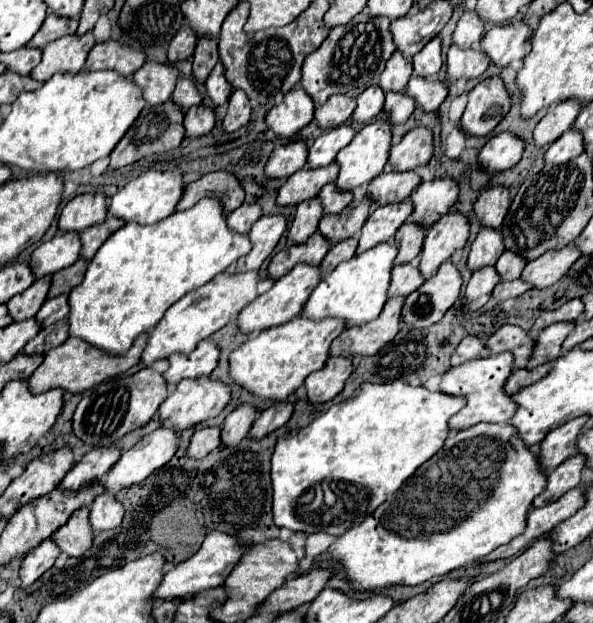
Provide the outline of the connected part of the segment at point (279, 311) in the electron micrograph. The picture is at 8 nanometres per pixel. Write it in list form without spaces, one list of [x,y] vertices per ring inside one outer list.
[[[295,264],[295,268],[291,272],[287,272],[283,278],[279,278],[275,282],[275,286],[261,294],[255,302],[251,302],[249,306],[245,306],[239,314],[239,328],[245,332],[245,334],[251,334],[251,332],[261,332],[261,330],[267,330],[267,328],[273,328],[273,326],[279,326],[279,324],[285,324],[289,320],[293,320],[305,306],[307,298],[311,296],[313,288],[321,282],[321,270],[319,266],[311,266],[311,264]]]

